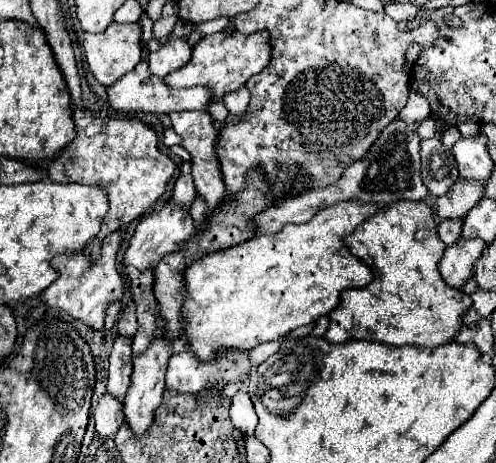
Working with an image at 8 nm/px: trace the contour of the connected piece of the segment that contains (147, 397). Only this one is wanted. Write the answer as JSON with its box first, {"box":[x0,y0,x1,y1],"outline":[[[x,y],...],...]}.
{"box":[124,329,172,437],"outline":[[[156,329],[156,341],[154,345],[150,345],[148,351],[144,351],[142,355],[134,357],[134,371],[132,371],[132,385],[126,393],[126,401],[124,401],[124,417],[126,423],[130,425],[130,429],[134,431],[134,435],[142,437],[148,429],[150,423],[154,421],[154,409],[160,407],[162,403],[162,395],[164,395],[164,373],[168,367],[168,359],[172,355],[172,347],[164,341],[162,337],[162,329]]]}

